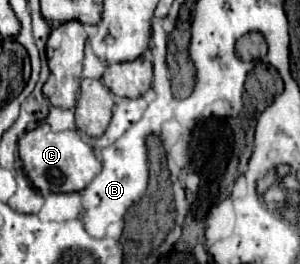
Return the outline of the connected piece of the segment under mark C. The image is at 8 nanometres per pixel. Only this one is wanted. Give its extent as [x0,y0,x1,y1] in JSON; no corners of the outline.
[19,123,101,195]

